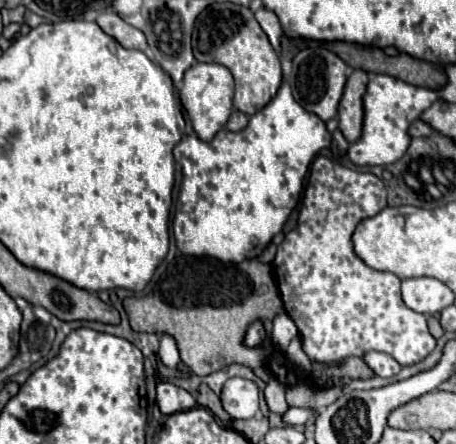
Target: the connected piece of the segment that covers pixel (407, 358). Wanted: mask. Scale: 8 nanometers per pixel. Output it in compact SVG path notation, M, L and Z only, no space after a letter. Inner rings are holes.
M319 155L309 169L309 181L299 205L297 227L289 231L277 249L271 263L279 295L285 305L285 313L297 325L303 351L311 363L343 365L349 357L363 357L367 351L381 351L391 355L401 367L423 361L437 345L437 339L427 329L423 313L415 313L401 299L401 279L387 271L367 267L355 253L351 235L359 221L375 217L387 207L387 189L381 179L371 173L347 169L341 161Z

